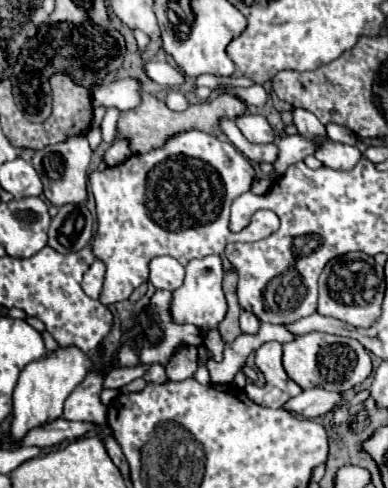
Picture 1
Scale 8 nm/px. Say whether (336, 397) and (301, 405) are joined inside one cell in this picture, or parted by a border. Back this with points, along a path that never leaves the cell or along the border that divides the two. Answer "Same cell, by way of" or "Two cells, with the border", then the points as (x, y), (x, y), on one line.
Same cell, by way of (305, 402)

